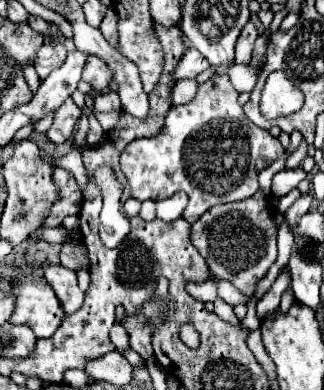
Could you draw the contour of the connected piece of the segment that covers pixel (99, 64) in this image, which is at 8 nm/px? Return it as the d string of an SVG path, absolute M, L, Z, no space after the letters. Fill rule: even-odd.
M88 56L88 62L84 64L84 70L82 70L82 80L92 84L96 92L102 92L108 88L108 82L112 80L112 72L100 58Z

